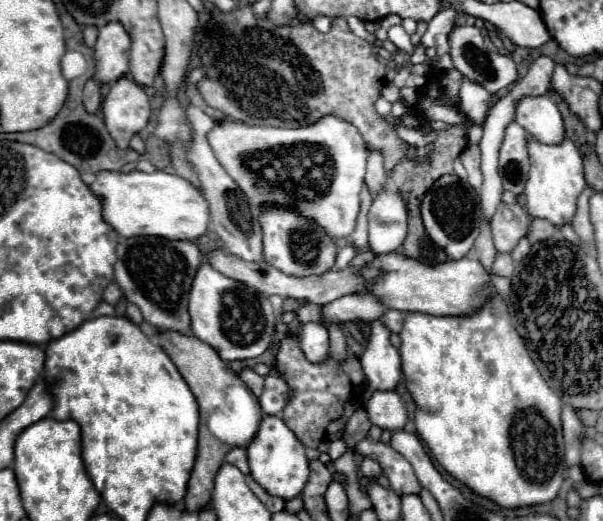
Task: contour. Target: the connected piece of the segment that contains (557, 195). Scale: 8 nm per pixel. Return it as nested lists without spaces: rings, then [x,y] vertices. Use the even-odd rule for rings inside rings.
[[[535,138],[527,140],[529,158],[531,158],[531,172],[525,186],[525,208],[535,218],[545,218],[555,226],[571,222],[575,214],[575,204],[579,194],[585,188],[583,178],[583,158],[573,144],[571,138],[565,138],[561,144],[543,144]]]

